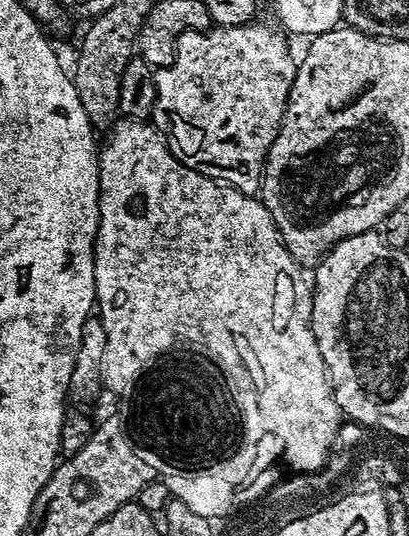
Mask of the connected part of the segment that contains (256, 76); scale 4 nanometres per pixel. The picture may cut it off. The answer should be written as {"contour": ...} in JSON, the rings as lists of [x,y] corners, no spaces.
{"contour":[[[252,21],[244,27],[216,27],[212,26],[205,31],[186,31],[177,36],[173,44],[173,54],[170,56],[167,66],[155,71],[155,110],[153,123],[167,141],[168,149],[176,155],[180,161],[194,171],[199,171],[211,179],[218,179],[221,183],[229,183],[241,193],[258,196],[263,181],[263,162],[267,160],[269,149],[279,132],[279,126],[283,120],[283,114],[287,108],[287,98],[291,92],[291,86],[295,80],[296,56],[291,56],[291,47],[287,44],[288,36],[278,26],[270,27],[267,23]]]}

